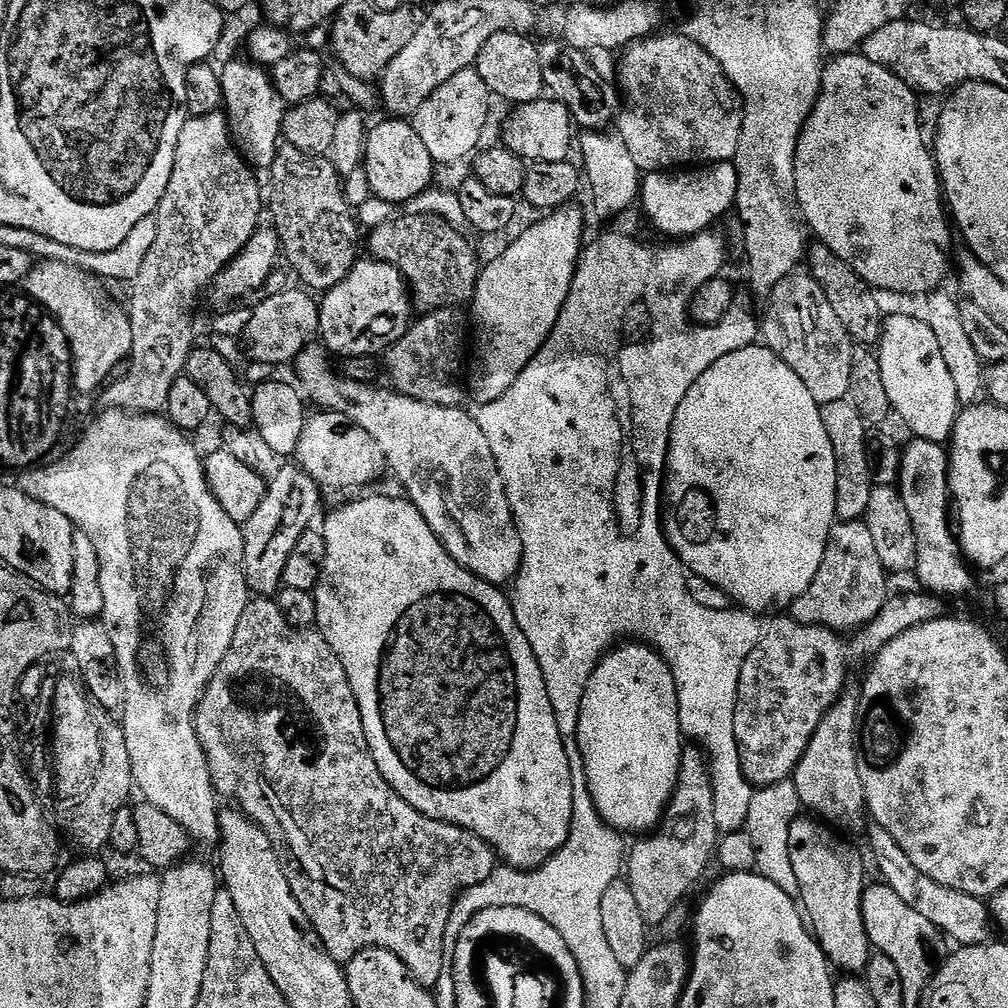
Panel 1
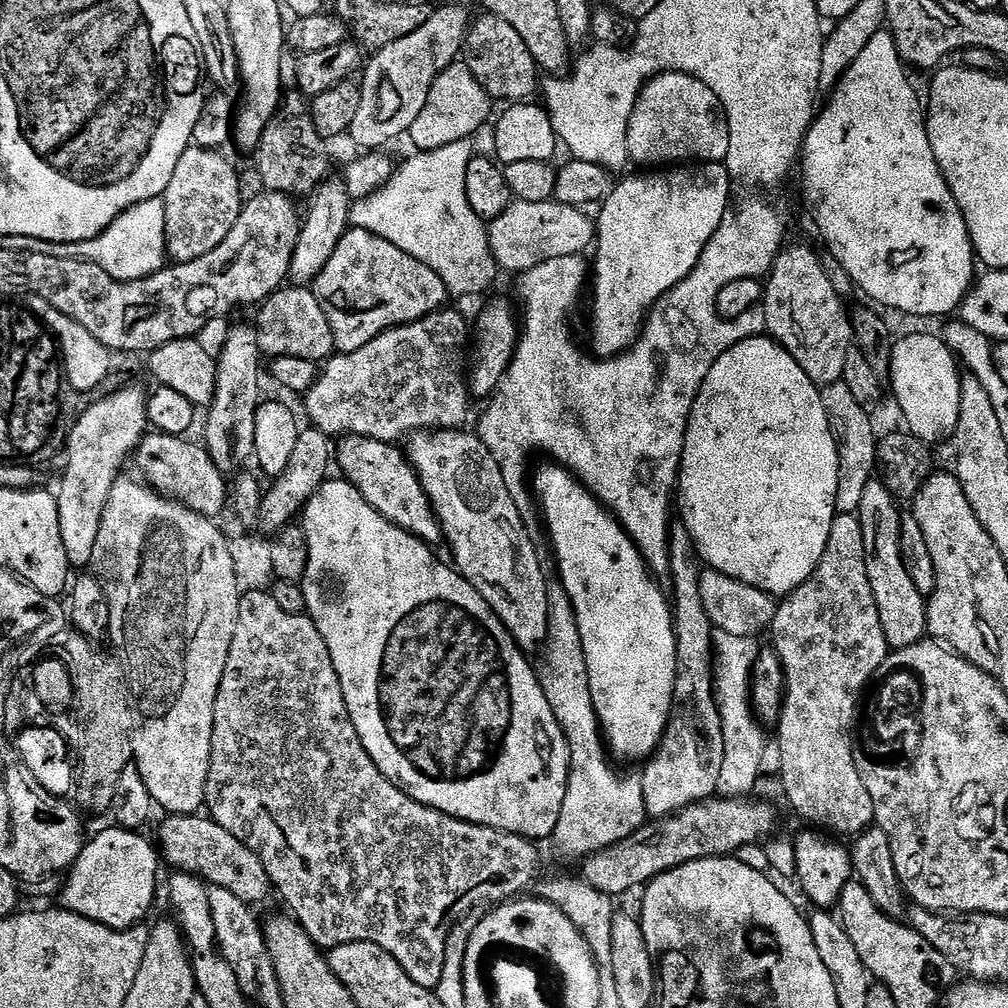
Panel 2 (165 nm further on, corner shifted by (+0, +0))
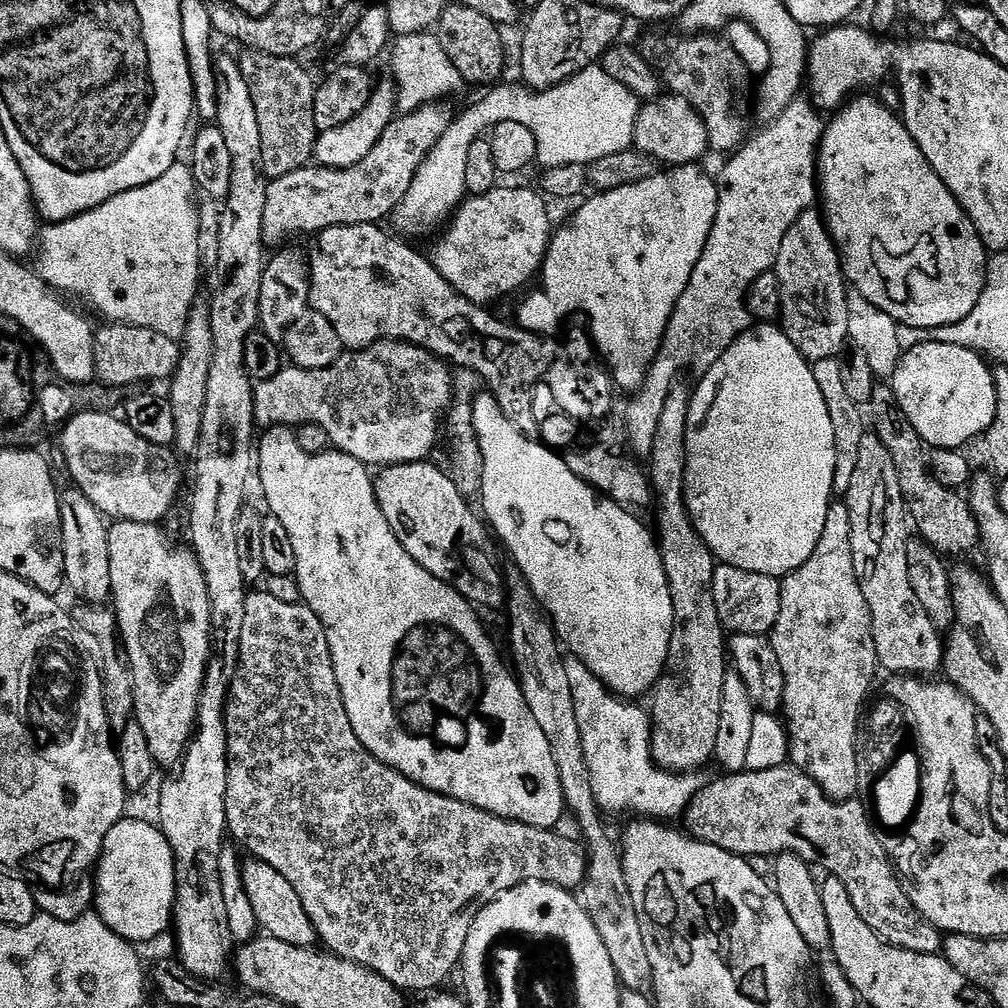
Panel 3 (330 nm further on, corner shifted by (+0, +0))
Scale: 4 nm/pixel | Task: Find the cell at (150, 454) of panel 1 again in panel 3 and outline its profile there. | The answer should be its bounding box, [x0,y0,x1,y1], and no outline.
[108,520,212,765]

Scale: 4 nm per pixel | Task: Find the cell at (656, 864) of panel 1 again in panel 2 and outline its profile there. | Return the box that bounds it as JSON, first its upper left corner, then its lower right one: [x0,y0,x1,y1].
[639,523,730,818]

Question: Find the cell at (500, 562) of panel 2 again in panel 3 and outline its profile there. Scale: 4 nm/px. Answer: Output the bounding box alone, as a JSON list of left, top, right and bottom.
[506,575,652,993]

